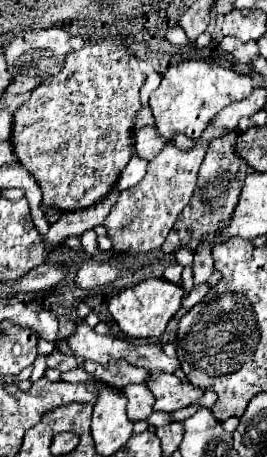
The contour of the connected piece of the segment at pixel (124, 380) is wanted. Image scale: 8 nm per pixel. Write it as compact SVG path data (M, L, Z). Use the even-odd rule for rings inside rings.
M121 360L121 362L113 362L109 366L101 366L95 362L85 362L83 366L91 376L95 376L97 380L105 380L107 384L115 386L115 388L125 388L129 384L147 384L151 374L143 368L131 366L129 362Z

